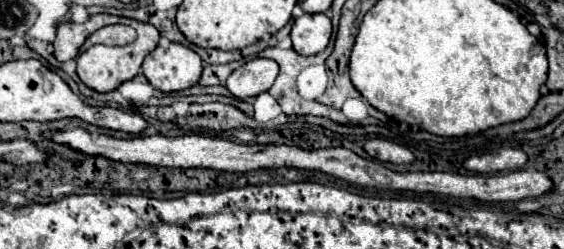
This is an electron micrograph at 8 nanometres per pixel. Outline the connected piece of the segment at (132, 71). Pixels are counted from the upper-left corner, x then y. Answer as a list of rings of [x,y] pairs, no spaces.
[[[129,19],[127,21],[129,25],[135,27],[137,31],[137,39],[125,47],[109,47],[109,45],[93,45],[89,47],[87,51],[83,51],[79,57],[77,57],[77,75],[79,79],[93,91],[97,93],[109,93],[109,91],[115,91],[121,83],[133,79],[139,69],[141,69],[141,63],[143,59],[157,47],[157,41],[159,41],[159,31],[149,25],[149,23],[141,23],[141,21],[135,21],[135,19]]]

